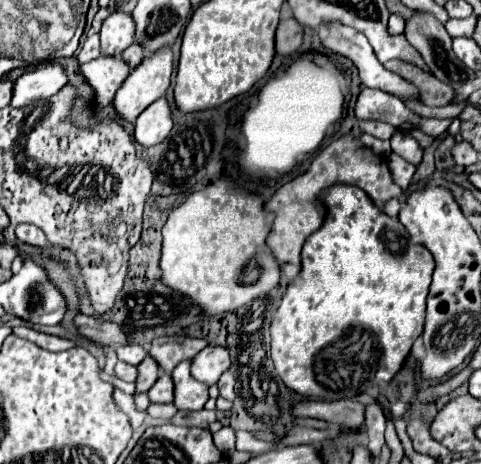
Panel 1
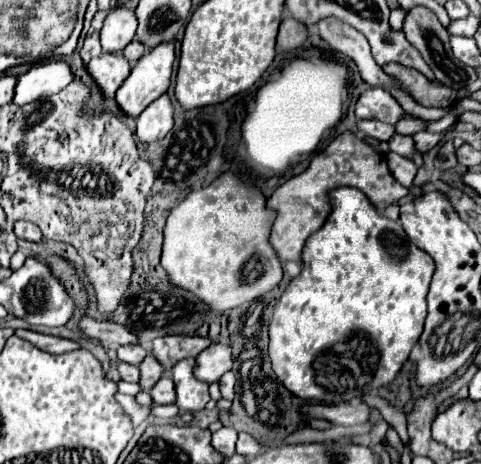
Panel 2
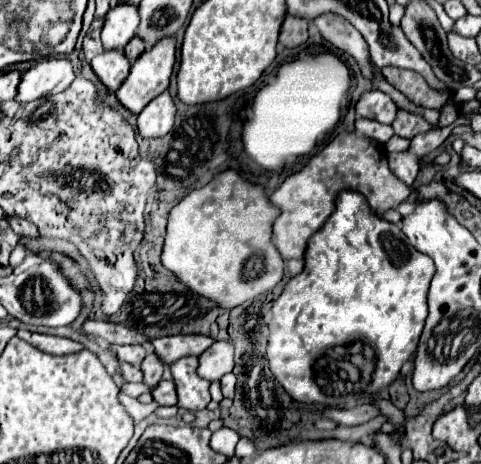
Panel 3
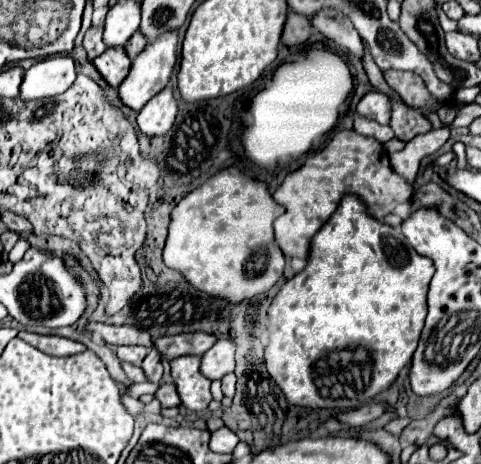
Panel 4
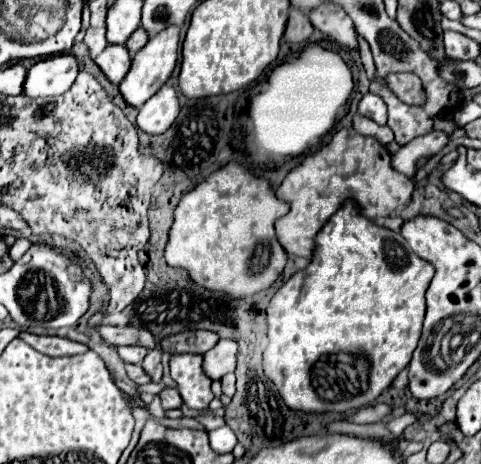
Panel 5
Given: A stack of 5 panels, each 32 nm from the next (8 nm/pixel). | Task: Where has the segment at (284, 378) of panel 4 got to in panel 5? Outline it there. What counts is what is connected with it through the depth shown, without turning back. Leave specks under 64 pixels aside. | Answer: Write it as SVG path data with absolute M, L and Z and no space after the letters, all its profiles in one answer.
M352 200L348 204L344 204L344 208L340 208L316 236L316 250L314 250L312 262L304 270L298 270L290 280L286 280L282 284L266 308L268 346L264 350L262 368L264 368L266 378L272 380L272 384L276 386L276 390L282 396L282 400L286 402L286 406L292 410L310 412L310 414L326 414L326 412L344 414L348 410L358 410L358 408L374 402L392 384L396 374L408 366L412 352L418 346L418 338L422 332L422 320L424 320L424 312L426 312L424 292L426 292L432 276L434 276L434 268L430 264L424 264L418 256L414 256L412 248L408 248L408 244L400 232L380 228L372 220L362 218L360 210L356 210L356 204L352 204Z

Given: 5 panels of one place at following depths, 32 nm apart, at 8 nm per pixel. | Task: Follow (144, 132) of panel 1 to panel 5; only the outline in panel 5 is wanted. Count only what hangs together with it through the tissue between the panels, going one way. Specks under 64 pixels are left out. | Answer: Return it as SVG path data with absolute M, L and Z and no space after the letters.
M164 84L138 112L138 126L148 134L162 134L166 132L180 112L178 96L174 86Z

